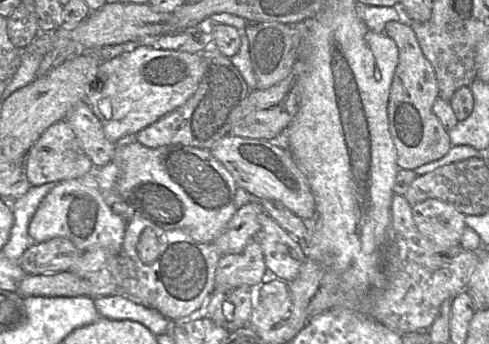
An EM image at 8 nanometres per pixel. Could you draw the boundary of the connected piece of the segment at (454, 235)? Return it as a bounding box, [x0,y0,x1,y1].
[412,198,465,247]

